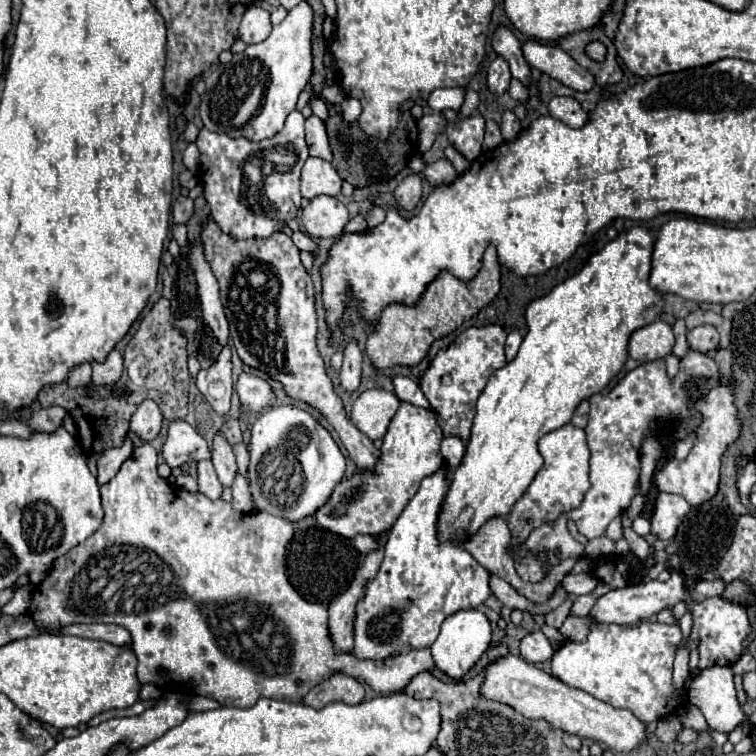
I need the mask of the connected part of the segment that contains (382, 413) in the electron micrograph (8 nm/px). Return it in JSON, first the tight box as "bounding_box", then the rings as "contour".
{"bounding_box":[350,388,400,440],"contour":[[[370,388],[356,398],[350,420],[370,440],[378,440],[386,434],[386,426],[396,414],[398,406],[400,400],[394,392],[388,392],[384,388]]]}

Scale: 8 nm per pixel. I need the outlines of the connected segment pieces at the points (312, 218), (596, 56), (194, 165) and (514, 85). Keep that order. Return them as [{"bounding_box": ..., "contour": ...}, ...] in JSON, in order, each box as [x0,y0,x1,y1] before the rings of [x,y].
[{"bounding_box":[302,196,350,238],"contour":[[[318,196],[302,210],[304,230],[312,238],[336,238],[350,220],[346,206],[332,196]]]},{"bounding_box":[585,40,607,62],"contour":[[[594,40],[586,46],[585,52],[592,60],[602,62],[606,56],[607,50],[599,40]]]},{"bounding_box":[184,142,200,172],"contour":[[[190,142],[190,144],[188,144],[188,148],[186,148],[186,152],[184,152],[184,164],[186,164],[186,168],[188,168],[188,170],[198,172],[200,154],[198,154],[198,148],[196,148],[196,144],[194,144],[194,142]]]},{"bounding_box":[510,78,528,102],"contour":[[[512,78],[512,82],[510,82],[510,96],[514,98],[514,100],[518,100],[518,102],[528,102],[528,90],[518,82],[518,80],[514,80]]]}]

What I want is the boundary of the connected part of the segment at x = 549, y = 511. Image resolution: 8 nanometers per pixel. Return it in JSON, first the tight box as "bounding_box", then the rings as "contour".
{"bounding_box":[508,424,590,582],"contour":[[[566,424],[566,426],[558,428],[558,430],[554,430],[554,432],[540,438],[538,450],[544,458],[544,466],[536,474],[534,482],[524,492],[524,496],[512,506],[510,516],[508,516],[508,528],[510,528],[510,534],[512,534],[510,556],[514,558],[518,576],[524,582],[540,582],[548,574],[548,568],[546,568],[548,558],[546,558],[544,550],[538,552],[538,554],[528,552],[524,556],[518,552],[522,548],[522,542],[526,542],[526,538],[530,536],[530,530],[536,530],[542,524],[554,522],[554,518],[558,518],[562,512],[576,510],[582,504],[582,498],[584,498],[586,490],[590,488],[590,482],[588,482],[590,450],[588,450],[586,434],[584,434],[582,428],[576,428],[572,424]]]}

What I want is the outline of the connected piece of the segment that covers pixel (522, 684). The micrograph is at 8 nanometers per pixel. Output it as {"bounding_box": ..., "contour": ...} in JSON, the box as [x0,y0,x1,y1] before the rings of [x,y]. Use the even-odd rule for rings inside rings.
{"bounding_box":[480,654,646,752],"contour":[[[512,654],[506,658],[498,658],[494,664],[488,666],[486,680],[480,690],[484,698],[510,704],[526,718],[544,718],[554,728],[560,728],[568,734],[576,734],[580,738],[592,738],[618,752],[628,752],[644,742],[646,726],[630,710],[612,708],[610,704],[578,688],[566,686],[558,678],[552,678],[550,674],[538,670],[534,664],[526,662],[524,658]]]}

